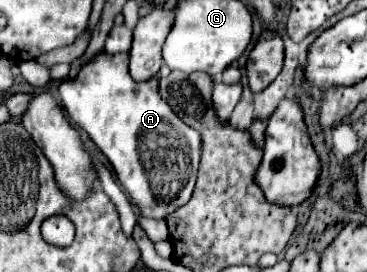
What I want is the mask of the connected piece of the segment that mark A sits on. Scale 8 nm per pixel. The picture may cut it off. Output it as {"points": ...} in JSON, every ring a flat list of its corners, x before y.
{"points":[[98,53,80,69,74,79,64,79,58,85,58,95,70,119,80,125,96,143,96,147,106,155,106,159,116,171,120,185,126,189,128,197,138,205,142,215,164,219,168,213,172,213,190,199,202,155,200,133,184,125,184,121,180,121,180,117,162,99,158,91,158,77,138,83,128,75,128,53]]}

